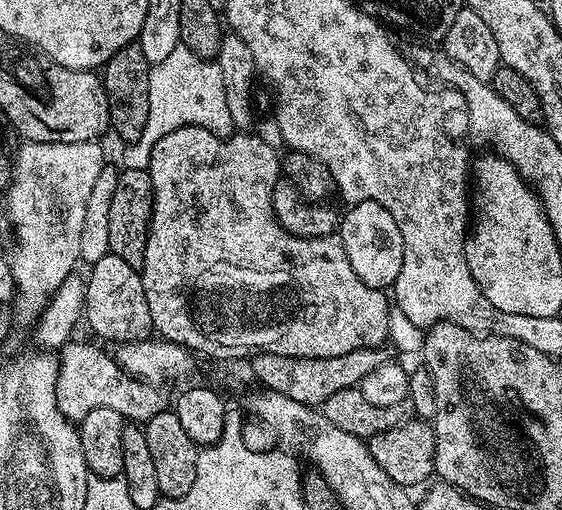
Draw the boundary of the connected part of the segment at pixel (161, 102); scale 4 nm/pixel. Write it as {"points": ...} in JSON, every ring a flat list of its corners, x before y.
{"points":[[179,46,166,57,166,61,155,64,148,72,148,100,150,113,146,117,146,129,142,129,142,137,125,146,124,167,145,169,146,160,152,146,166,133,179,127,205,127,216,135,231,135,234,128,230,109,226,105,226,89,222,85,222,73,215,61,200,59,186,47]]}

